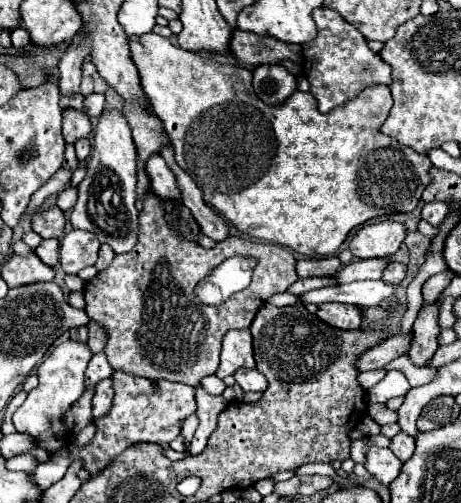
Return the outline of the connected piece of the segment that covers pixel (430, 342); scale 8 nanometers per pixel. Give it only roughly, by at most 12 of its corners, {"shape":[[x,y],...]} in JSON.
{"shape":[[423,305],[409,357],[423,367],[437,351],[439,307]]}

